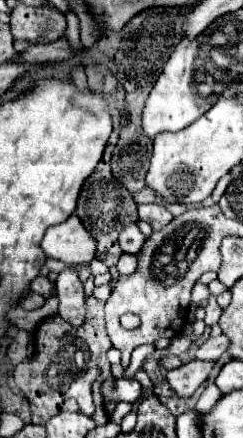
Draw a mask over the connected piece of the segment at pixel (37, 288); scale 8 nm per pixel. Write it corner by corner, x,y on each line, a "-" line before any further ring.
35,278
33,282
31,282
31,292
35,292
35,294
41,294
41,296
49,296
51,294
51,290
53,290
53,284
47,280
47,278

